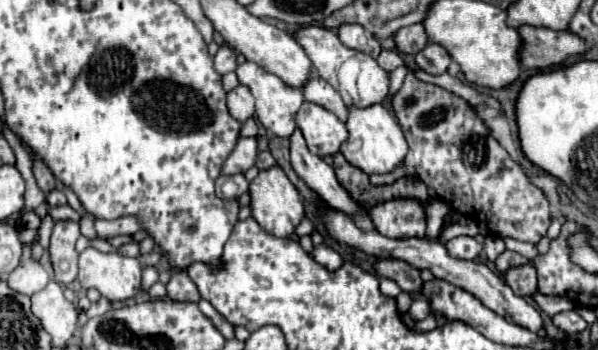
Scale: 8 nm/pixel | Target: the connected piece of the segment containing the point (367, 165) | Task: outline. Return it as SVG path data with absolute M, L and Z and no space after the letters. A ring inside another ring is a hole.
M370 105L370 107L348 107L348 139L342 145L342 155L346 157L348 163L354 167L366 171L368 175L372 173L386 173L392 171L398 163L402 163L408 145L402 135L400 125L396 123L396 117L384 107L384 105Z

